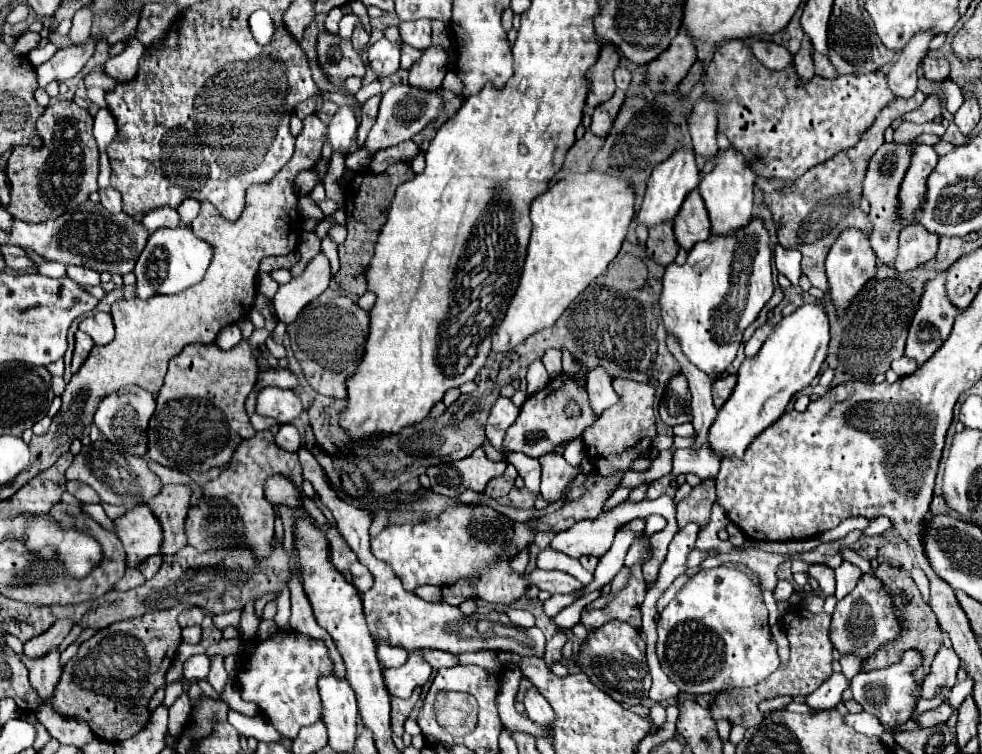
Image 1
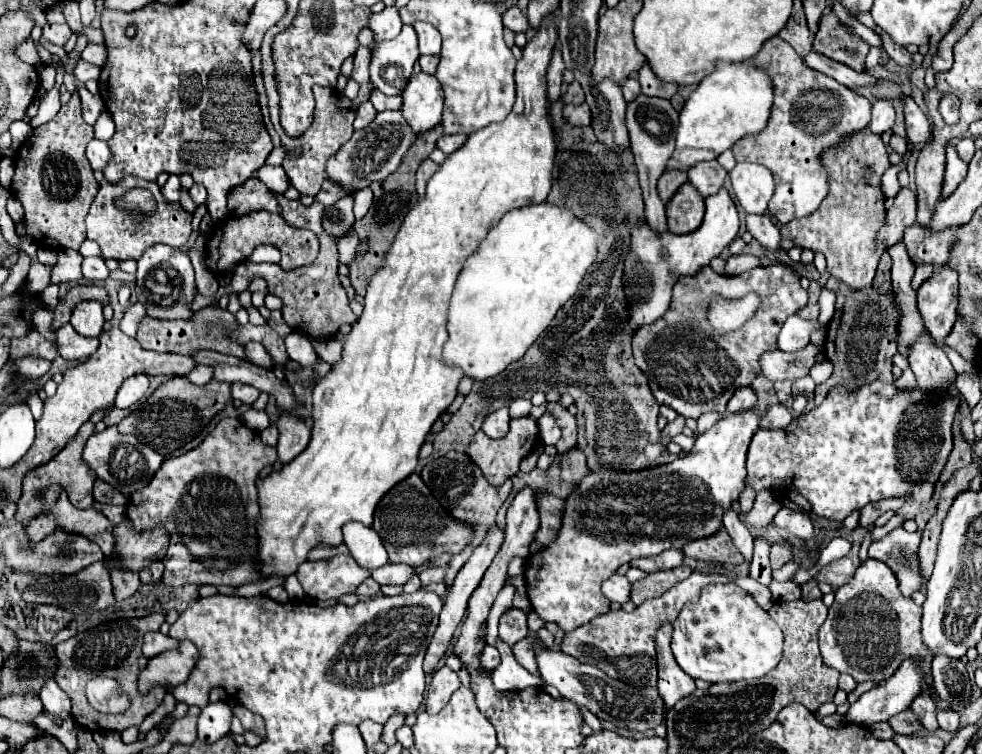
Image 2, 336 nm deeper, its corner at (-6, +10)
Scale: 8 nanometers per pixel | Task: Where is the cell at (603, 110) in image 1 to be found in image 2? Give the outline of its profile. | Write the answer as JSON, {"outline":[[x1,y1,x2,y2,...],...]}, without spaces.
{"outline":[[568,104,562,108,562,112,564,112,564,120,572,126,580,128,580,126,590,126,590,122,592,122,590,108,586,104,578,104,578,106]]}

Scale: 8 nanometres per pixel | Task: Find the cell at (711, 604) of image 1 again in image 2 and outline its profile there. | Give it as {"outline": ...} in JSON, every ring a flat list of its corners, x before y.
{"outline":[[730,584,702,588,696,602,686,602,674,622,672,652,678,666,692,678,714,682,736,682,766,676,782,656,784,636,778,624,764,612,752,594]]}

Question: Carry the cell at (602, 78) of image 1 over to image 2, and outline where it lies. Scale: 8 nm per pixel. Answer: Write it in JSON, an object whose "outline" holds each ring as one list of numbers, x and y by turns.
{"outline":[[576,80,568,86,566,94,562,94,562,102,564,104,582,104,584,102,584,92]]}

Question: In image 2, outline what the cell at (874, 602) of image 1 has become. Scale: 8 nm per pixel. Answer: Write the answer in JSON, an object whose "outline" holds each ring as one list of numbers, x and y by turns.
{"outline":[[868,558,858,566,854,578,836,590,836,600,820,628,822,660,826,666,850,674,856,682,882,682,898,670,902,660,922,658,926,660,924,682,930,684,930,662,934,656,922,644,920,616,922,608,900,594,894,572,886,564]]}

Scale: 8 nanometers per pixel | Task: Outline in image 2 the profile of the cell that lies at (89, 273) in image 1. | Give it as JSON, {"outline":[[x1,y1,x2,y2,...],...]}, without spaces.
{"outline":[[84,258,84,262,82,262,82,274,90,282,100,282,100,280,108,278,110,270,104,264,104,258]]}

